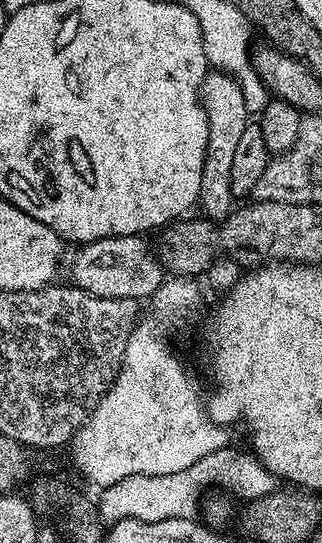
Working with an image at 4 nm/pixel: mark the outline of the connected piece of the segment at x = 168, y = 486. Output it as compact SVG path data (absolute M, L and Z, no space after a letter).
M228 446L203 456L203 460L195 460L195 464L191 464L189 468L183 468L183 472L171 472L167 476L143 476L142 474L127 476L100 491L100 517L109 524L124 518L134 518L144 522L193 518L199 510L201 490L208 491L210 488L216 488L231 493L238 499L241 497L244 501L262 498L273 493L277 488L277 479L267 472L256 454L248 449L245 450Z

